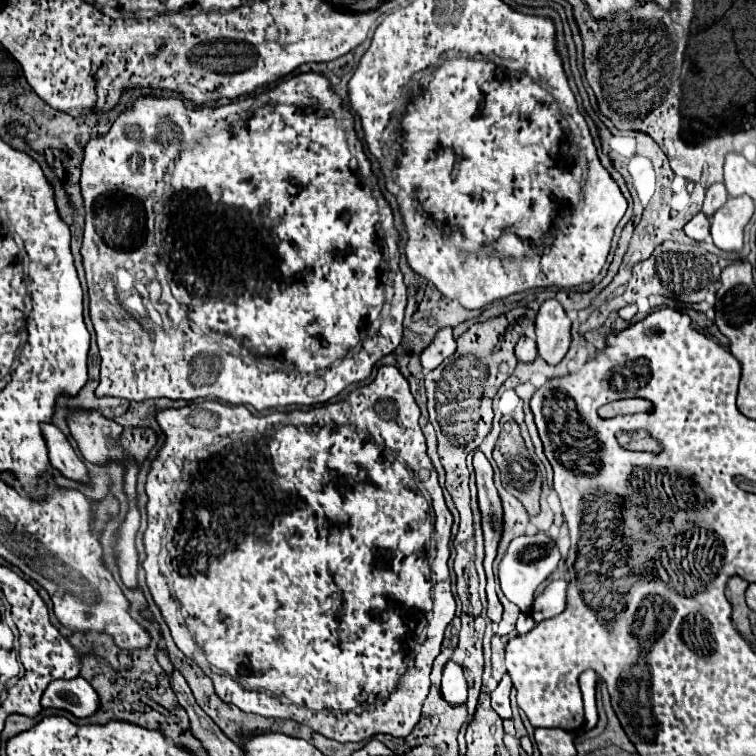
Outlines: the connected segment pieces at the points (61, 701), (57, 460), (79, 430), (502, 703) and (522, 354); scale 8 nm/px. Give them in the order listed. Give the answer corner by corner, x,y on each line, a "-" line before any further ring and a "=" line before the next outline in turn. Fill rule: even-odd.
81,676
71,680
53,680
41,696
41,704
69,710
77,718
91,716
97,710
99,698
91,684
87,684
=
43,422
41,432
43,432
43,438
47,442
47,452
49,452
51,466
61,470
61,474
71,478
71,480
87,482
87,468
77,458
77,454
73,450
73,446
69,444
67,436
51,422
=
69,410
67,426
85,460
103,464
113,458
123,458
123,452
117,446
123,426
103,416
99,410
=
505,672
499,686
491,692
491,706
495,712
501,714
501,718
511,718
511,706
509,706
509,692
511,692
511,676
=
521,336
517,346
515,346
515,356
521,360
521,362
533,362
539,354
537,354
537,344
533,338
527,338
527,336

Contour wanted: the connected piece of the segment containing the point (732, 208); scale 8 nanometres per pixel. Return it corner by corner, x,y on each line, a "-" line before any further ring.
747,196
729,198
711,218
711,238
717,248
725,252
741,252
743,230
751,220
755,204

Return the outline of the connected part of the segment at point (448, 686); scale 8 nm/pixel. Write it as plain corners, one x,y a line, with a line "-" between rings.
449,660
443,668
443,680
441,680
441,692
443,698
449,704
461,704
467,700
467,682
463,676
463,670
457,662

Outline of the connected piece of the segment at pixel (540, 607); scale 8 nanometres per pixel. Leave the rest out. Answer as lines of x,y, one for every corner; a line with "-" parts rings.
555,580
551,582
543,594
539,594
533,602
531,616
535,622
555,618
559,616
567,606
567,582
565,580

